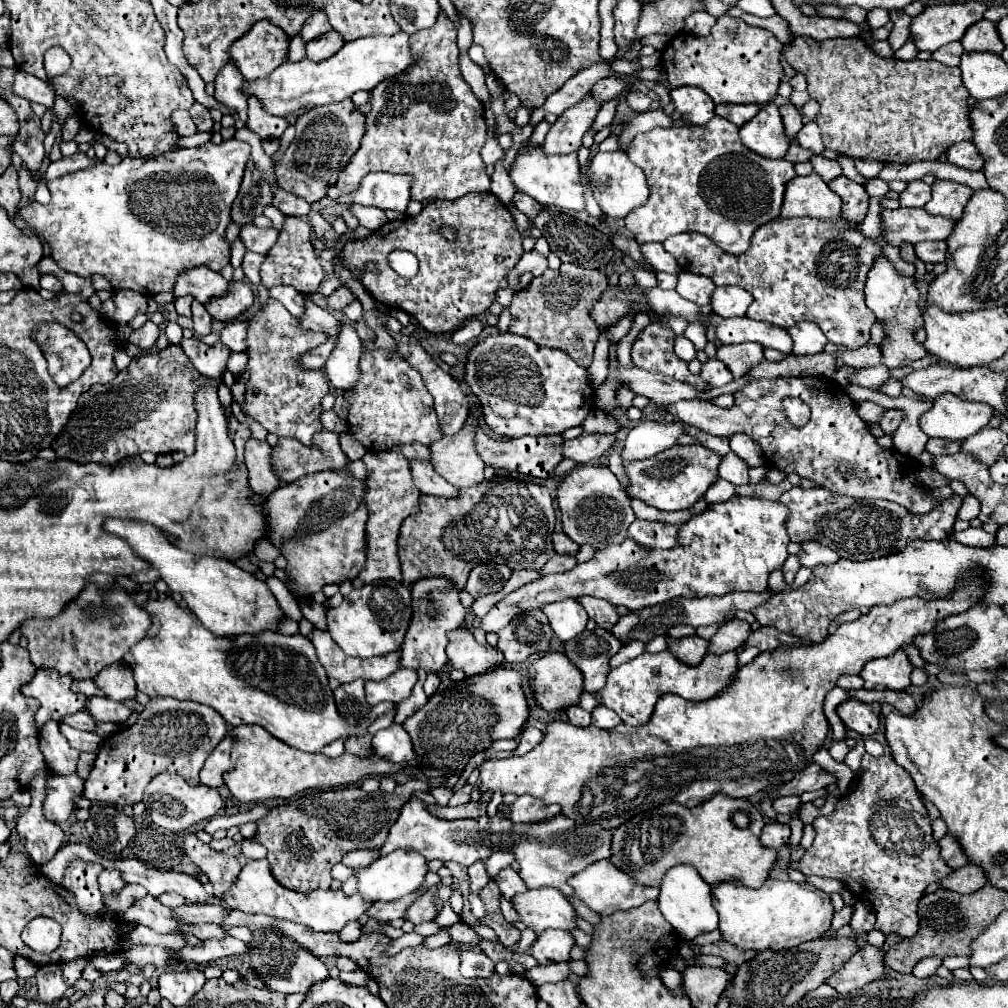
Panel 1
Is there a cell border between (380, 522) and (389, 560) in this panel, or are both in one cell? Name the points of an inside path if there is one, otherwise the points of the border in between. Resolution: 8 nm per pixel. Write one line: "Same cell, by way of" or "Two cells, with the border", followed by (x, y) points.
Same cell, by way of (390, 548)

